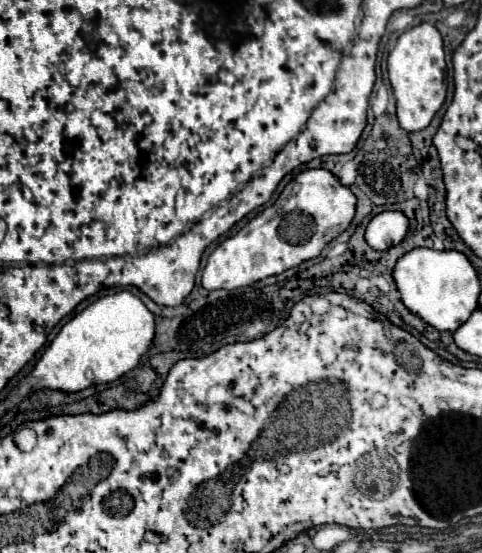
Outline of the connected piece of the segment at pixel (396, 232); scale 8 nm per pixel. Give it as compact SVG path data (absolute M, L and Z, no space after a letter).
M386 210L374 216L366 228L366 242L374 250L388 250L396 244L400 244L408 234L408 218L404 212L398 210Z

